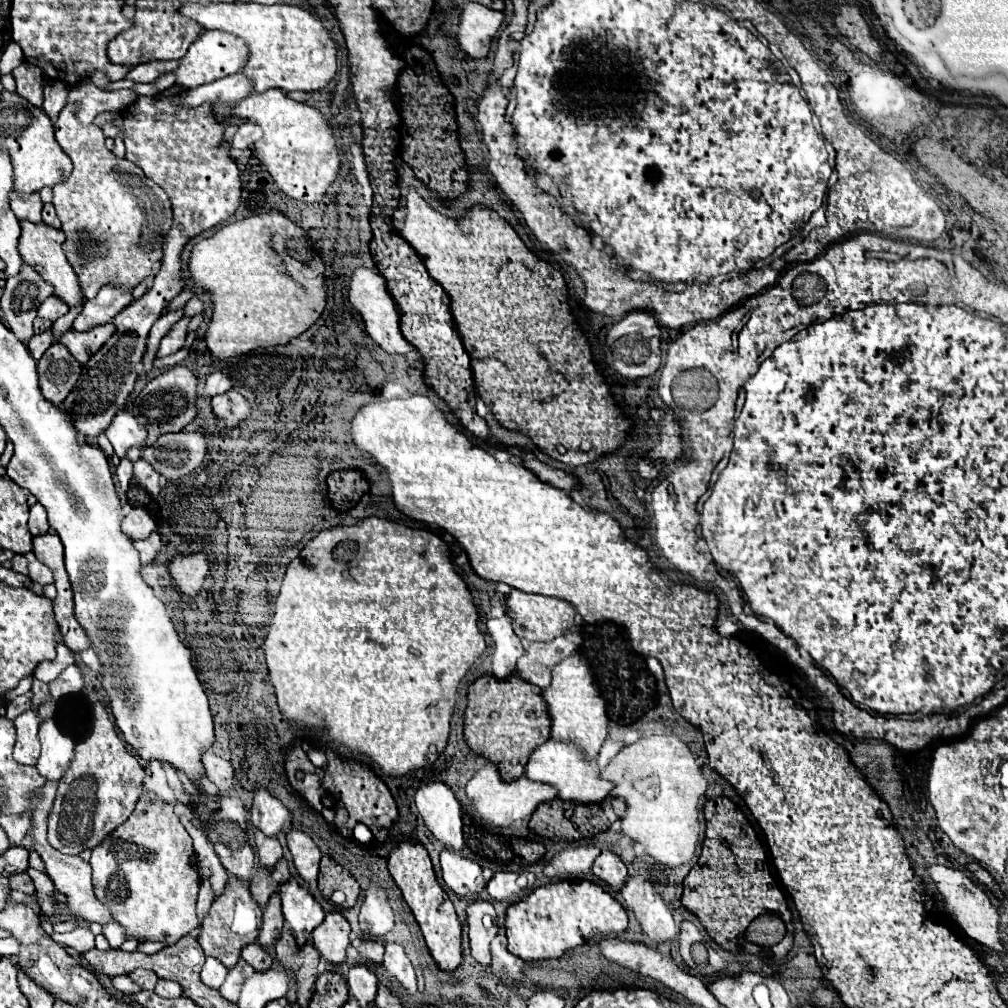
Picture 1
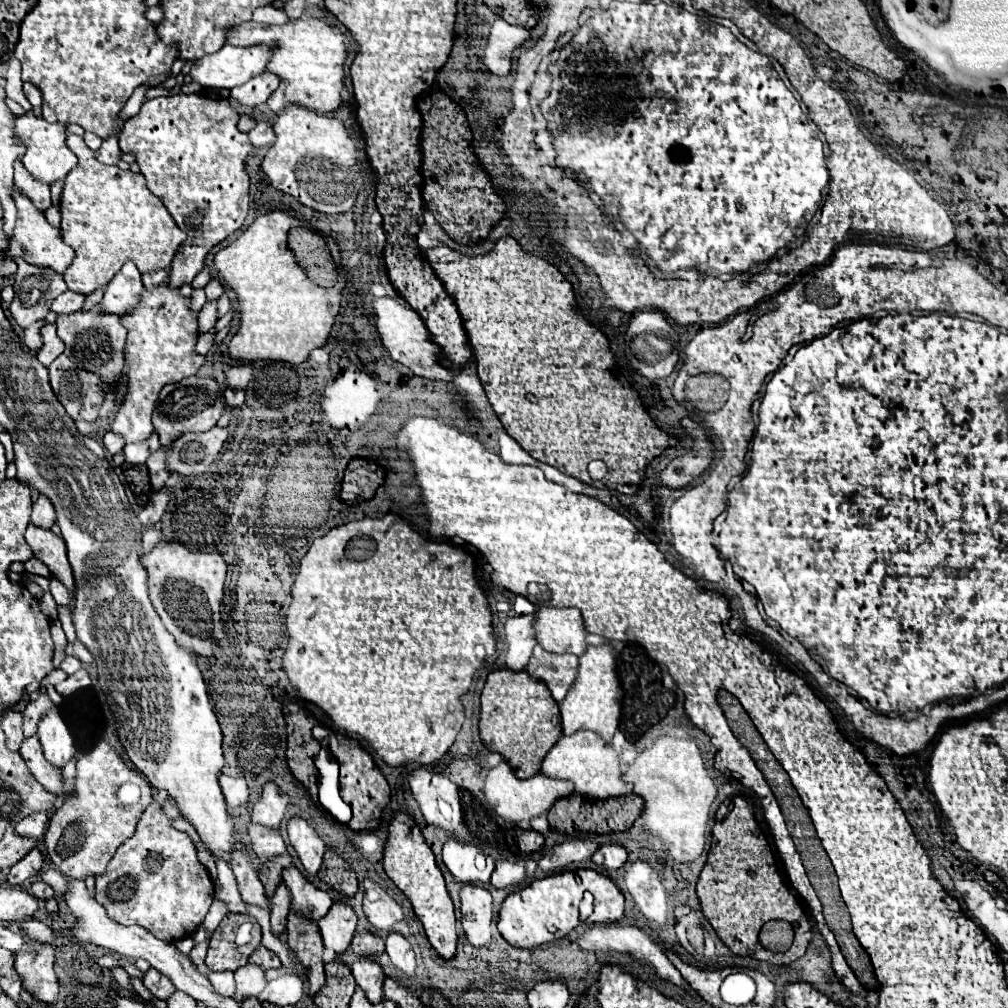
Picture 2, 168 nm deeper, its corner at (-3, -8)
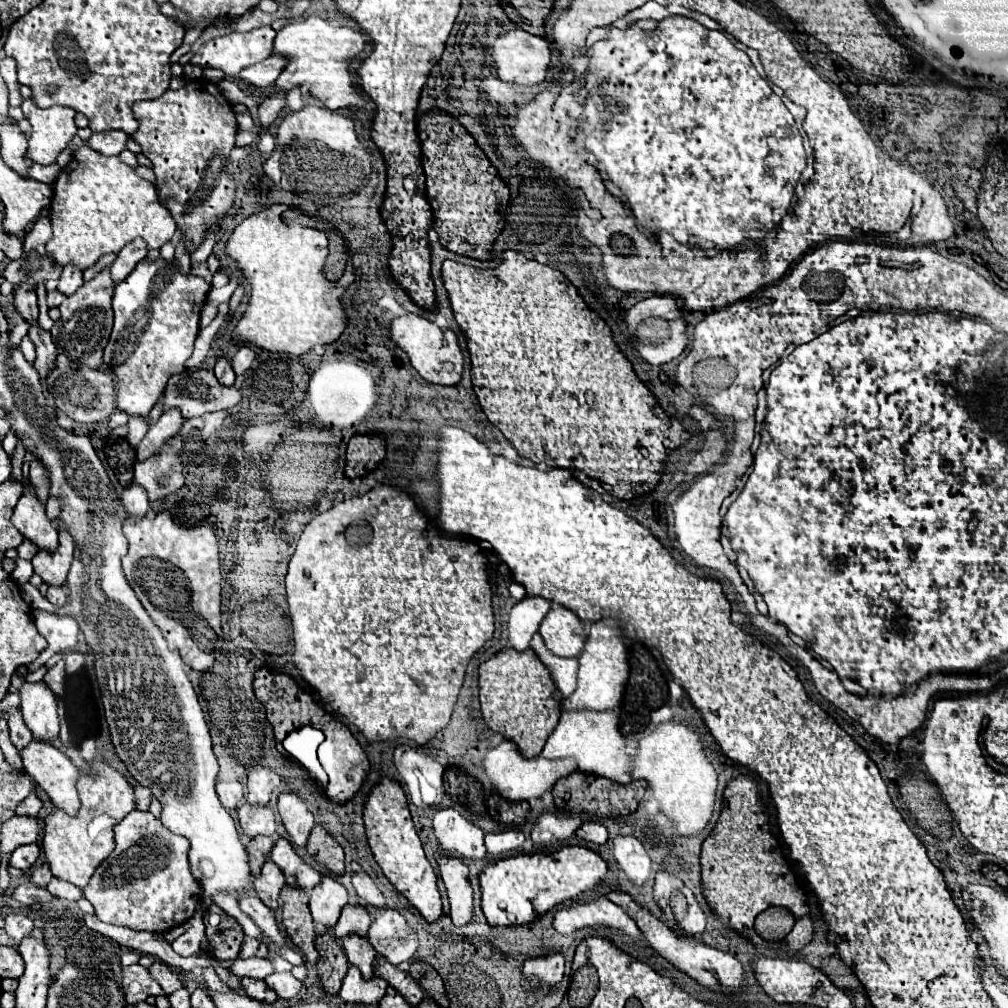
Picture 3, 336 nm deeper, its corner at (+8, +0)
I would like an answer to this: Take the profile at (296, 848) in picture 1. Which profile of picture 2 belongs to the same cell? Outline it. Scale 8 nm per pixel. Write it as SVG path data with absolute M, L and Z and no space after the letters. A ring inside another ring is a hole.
M295 816L287 824L287 832L289 832L289 842L297 850L305 870L309 874L317 874L321 868L325 844L319 838L319 834L315 832L315 828L309 822L305 822L303 818Z

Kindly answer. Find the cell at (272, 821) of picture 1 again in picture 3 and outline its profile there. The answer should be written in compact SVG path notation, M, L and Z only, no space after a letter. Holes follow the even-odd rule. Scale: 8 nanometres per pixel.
M258 768L248 774L248 794L246 802L248 804L262 804L266 806L270 802L270 794L274 788L280 784L280 776L274 774L268 768Z

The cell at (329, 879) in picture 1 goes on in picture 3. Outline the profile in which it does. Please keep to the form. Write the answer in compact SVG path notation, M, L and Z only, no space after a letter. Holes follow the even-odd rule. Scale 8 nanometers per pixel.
M314 826L308 838L308 854L322 866L326 866L332 874L342 876L344 874L344 852L342 846L332 840L332 836L322 828Z

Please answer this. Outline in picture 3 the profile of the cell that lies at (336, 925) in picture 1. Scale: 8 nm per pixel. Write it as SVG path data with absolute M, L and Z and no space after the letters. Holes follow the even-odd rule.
M324 876L322 882L310 894L310 912L314 924L324 924L326 928L332 928L338 922L342 908L346 904L348 904L346 888L336 878Z

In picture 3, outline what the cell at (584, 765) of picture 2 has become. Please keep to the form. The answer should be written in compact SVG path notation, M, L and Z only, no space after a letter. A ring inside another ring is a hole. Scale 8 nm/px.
M580 710L580 712L562 712L558 726L554 728L554 732L550 734L542 754L548 760L556 760L556 758L574 758L578 762L578 772L586 772L586 774L594 774L594 776L602 776L608 778L612 782L618 784L628 784L632 778L628 776L630 772L630 758L624 752L624 738L618 730L618 710L608 710L608 712L592 712L592 710Z

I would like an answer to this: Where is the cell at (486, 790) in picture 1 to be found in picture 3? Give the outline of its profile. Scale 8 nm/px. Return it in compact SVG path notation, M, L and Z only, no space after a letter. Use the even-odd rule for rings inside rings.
M504 740L500 746L492 748L484 758L484 770L492 782L492 788L510 802L526 802L532 798L540 798L544 792L548 792L560 778L576 772L574 760L546 760L542 756L536 758L524 758L514 742Z

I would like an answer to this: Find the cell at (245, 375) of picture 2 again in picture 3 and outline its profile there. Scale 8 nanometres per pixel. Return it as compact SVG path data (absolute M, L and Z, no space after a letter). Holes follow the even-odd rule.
M242 346L236 352L236 356L232 358L232 368L234 368L236 376L242 376L252 366L252 360L254 360L254 352L248 346Z

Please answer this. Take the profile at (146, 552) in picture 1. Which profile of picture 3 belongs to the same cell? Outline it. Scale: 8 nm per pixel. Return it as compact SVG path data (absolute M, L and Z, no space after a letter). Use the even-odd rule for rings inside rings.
M132 484L132 486L128 486L128 488L124 490L124 494L122 494L122 504L124 504L126 512L128 512L130 516L134 516L136 520L142 520L142 518L146 516L148 508L150 508L148 496L146 496L144 488L140 488L138 484Z

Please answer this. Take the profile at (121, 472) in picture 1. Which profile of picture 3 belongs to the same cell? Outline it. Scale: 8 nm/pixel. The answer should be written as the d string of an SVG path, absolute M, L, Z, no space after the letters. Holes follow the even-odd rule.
M144 418L140 420L128 420L128 434L126 434L126 442L132 446L132 448L138 448L140 440L144 438L144 434L148 432L148 424Z

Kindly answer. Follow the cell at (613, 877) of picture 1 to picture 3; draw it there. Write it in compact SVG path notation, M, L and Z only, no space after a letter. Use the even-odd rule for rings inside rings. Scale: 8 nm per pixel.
M584 822L584 824L576 830L576 836L578 836L580 840L592 842L592 844L596 844L596 846L606 844L606 840L608 840L606 828L604 828L602 824L598 824L598 822Z

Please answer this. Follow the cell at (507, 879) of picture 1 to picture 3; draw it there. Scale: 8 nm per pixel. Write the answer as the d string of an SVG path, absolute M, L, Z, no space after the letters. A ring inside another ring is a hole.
M506 830L486 836L486 852L490 860L500 860L518 848L518 838L524 838L520 830Z

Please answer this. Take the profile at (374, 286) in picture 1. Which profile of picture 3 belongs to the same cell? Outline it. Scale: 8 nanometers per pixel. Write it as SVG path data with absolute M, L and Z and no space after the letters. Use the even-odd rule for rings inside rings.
M404 314L404 316L396 316L390 322L388 338L408 354L410 364L416 368L416 372L426 382L444 384L444 386L452 386L452 384L460 382L462 352L460 352L460 346L456 342L456 334L452 330L440 328L434 322L430 322L426 318L420 318L418 314Z

